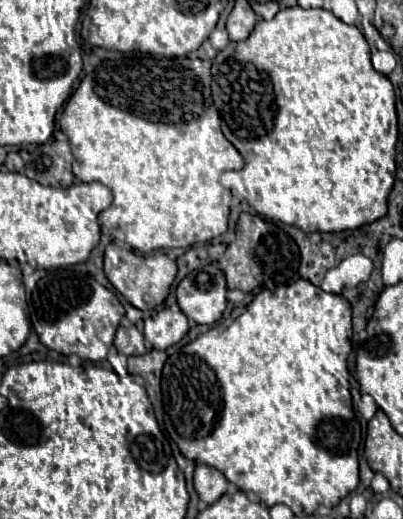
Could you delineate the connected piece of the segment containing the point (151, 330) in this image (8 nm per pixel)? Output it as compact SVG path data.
M159 308L149 312L149 316L145 318L143 334L153 348L165 350L183 340L187 330L189 330L187 316L181 310Z

